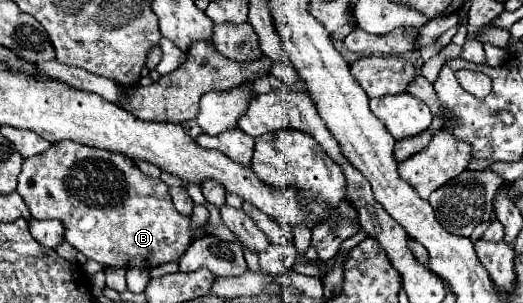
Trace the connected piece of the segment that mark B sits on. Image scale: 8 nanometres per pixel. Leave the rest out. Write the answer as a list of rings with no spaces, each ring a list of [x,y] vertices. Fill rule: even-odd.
[[[74,141],[54,143],[46,153],[26,159],[18,177],[18,193],[30,207],[34,219],[60,219],[66,229],[66,241],[88,259],[98,261],[102,267],[158,267],[170,261],[178,261],[192,241],[210,235],[208,223],[192,229],[192,217],[176,213],[168,185],[160,179],[150,179],[144,175],[130,157]]]

